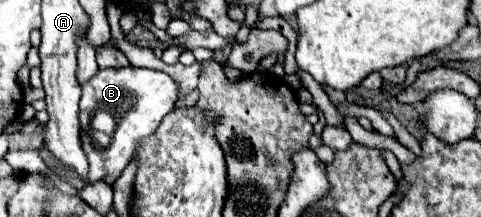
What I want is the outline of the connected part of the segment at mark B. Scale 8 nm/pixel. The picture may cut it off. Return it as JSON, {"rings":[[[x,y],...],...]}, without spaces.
{"rings":[[[135,66],[99,70],[97,76],[93,76],[93,80],[85,84],[81,104],[79,104],[81,146],[89,160],[87,178],[81,178],[73,168],[63,164],[61,160],[57,160],[55,166],[47,164],[47,168],[77,190],[97,180],[112,186],[112,174],[117,174],[117,178],[121,176],[123,168],[133,158],[139,142],[151,136],[161,124],[163,116],[169,114],[169,110],[173,110],[177,94],[179,90],[177,90],[175,80],[169,74],[159,72],[159,70],[135,68]]]}

